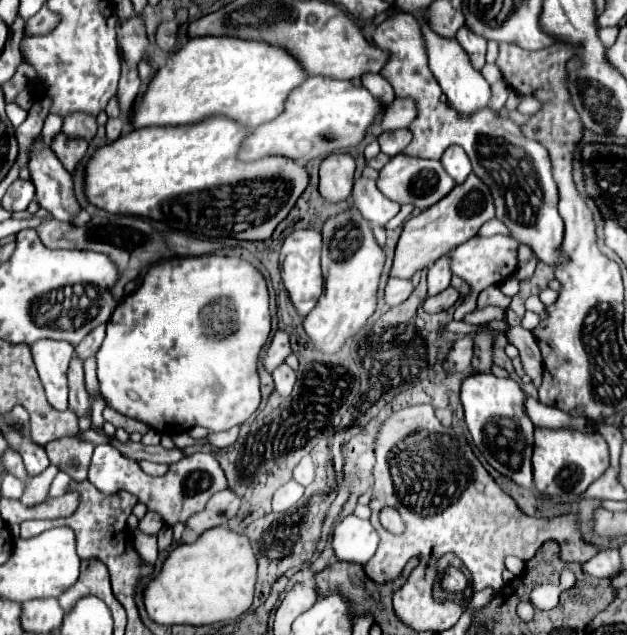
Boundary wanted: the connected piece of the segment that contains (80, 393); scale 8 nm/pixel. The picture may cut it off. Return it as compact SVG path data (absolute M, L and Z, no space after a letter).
M73 353L73 359L69 363L67 379L69 379L69 409L77 417L89 415L91 401L89 401L89 393L85 389L85 379L83 379L83 359L77 353Z

